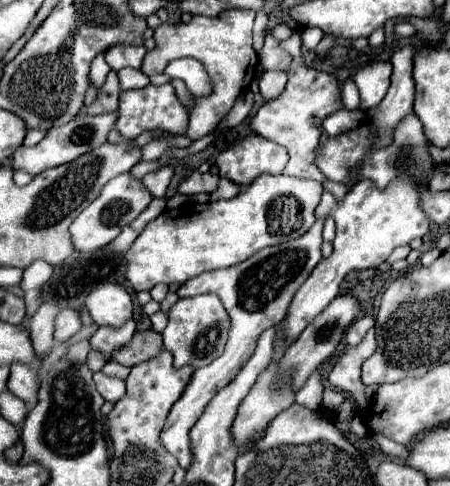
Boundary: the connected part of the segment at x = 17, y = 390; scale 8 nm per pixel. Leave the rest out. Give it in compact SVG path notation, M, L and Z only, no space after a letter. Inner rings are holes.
M13 363L11 365L11 375L7 381L7 389L23 399L25 403L35 403L37 399L37 373L33 367L25 363Z

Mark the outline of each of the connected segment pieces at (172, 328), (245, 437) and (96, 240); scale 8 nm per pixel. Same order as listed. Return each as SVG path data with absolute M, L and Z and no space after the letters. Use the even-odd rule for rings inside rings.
M195 295L179 299L167 315L169 323L161 335L163 347L173 355L175 369L181 369L185 365L205 367L223 351L229 333L229 315L221 301L217 301L217 295Z
M271 363L259 375L257 383L253 385L253 389L249 391L249 395L243 399L241 407L237 409L237 415L235 415L235 421L233 421L233 427L231 427L235 443L245 445L249 439L253 439L253 435L261 433L275 415L279 415L281 411L285 411L293 403L295 403L295 391L291 387L291 375L289 373L279 373L277 371L277 363Z
M131 173L117 175L111 179L99 197L87 205L81 215L71 223L71 235L73 235L73 245L77 251L95 251L99 247L109 245L125 225L129 225L149 203L153 201L153 195L149 189L141 183L141 179L135 179Z

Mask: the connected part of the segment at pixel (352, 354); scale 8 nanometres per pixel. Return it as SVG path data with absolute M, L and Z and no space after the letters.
M371 329L367 333L367 337L361 341L361 345L345 349L339 363L329 373L329 383L339 387L341 391L351 393L357 399L359 407L365 407L365 397L363 397L365 385L359 379L361 377L361 365L375 351L377 351L377 339L375 339L375 329Z

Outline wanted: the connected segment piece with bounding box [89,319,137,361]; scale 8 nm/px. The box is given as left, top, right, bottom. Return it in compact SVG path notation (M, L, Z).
M129 319L123 327L99 327L93 335L91 335L91 347L103 351L103 355L107 357L107 361L111 359L111 351L115 351L117 347L123 347L125 343L129 343L129 337L133 337L135 333L135 321Z

